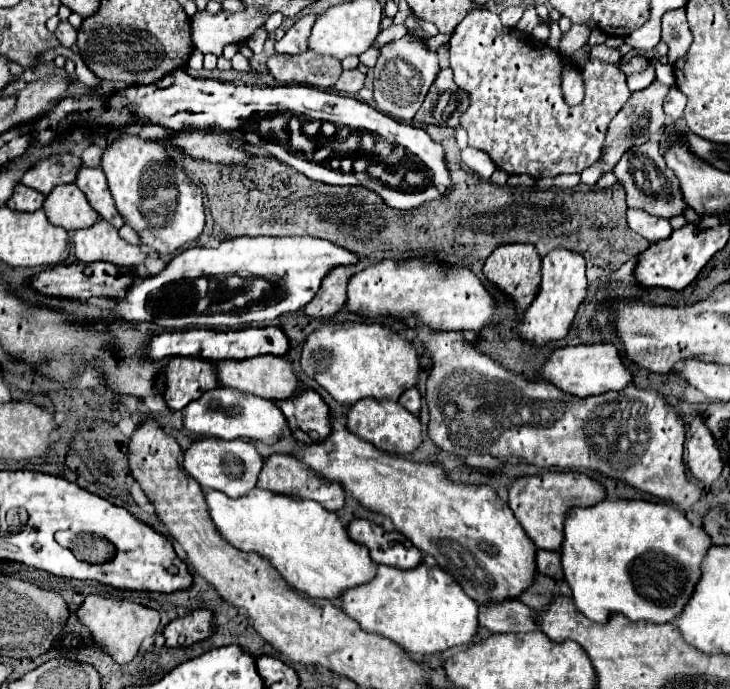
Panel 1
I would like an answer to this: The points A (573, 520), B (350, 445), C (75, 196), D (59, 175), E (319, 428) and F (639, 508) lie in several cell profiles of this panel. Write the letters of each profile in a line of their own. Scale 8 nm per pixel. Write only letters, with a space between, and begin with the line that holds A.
A F
B
C
D
E

